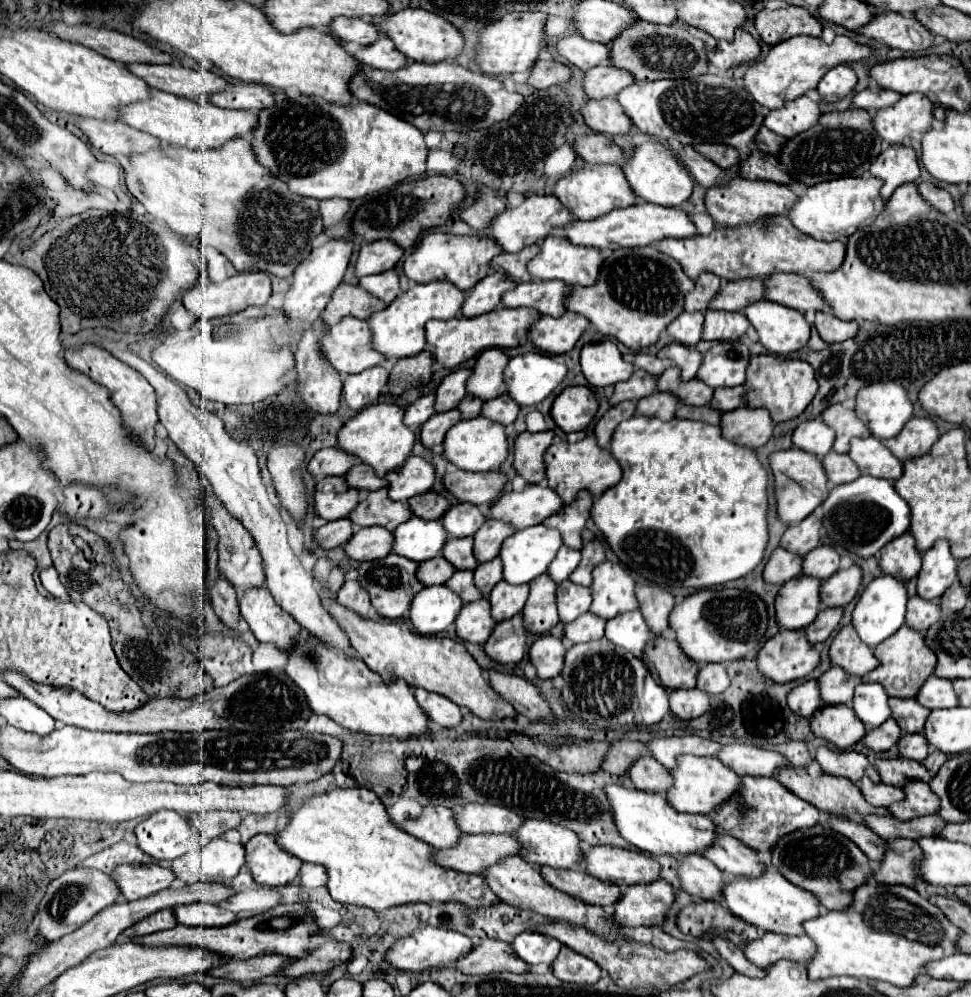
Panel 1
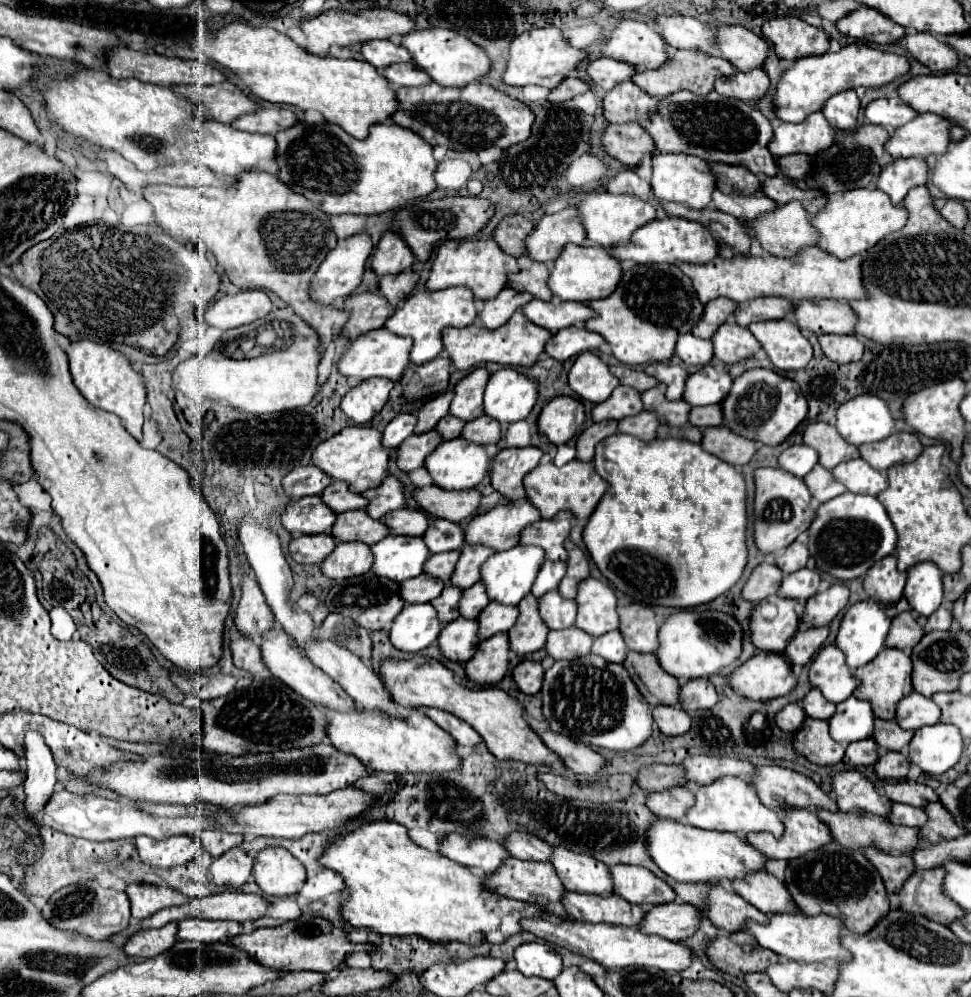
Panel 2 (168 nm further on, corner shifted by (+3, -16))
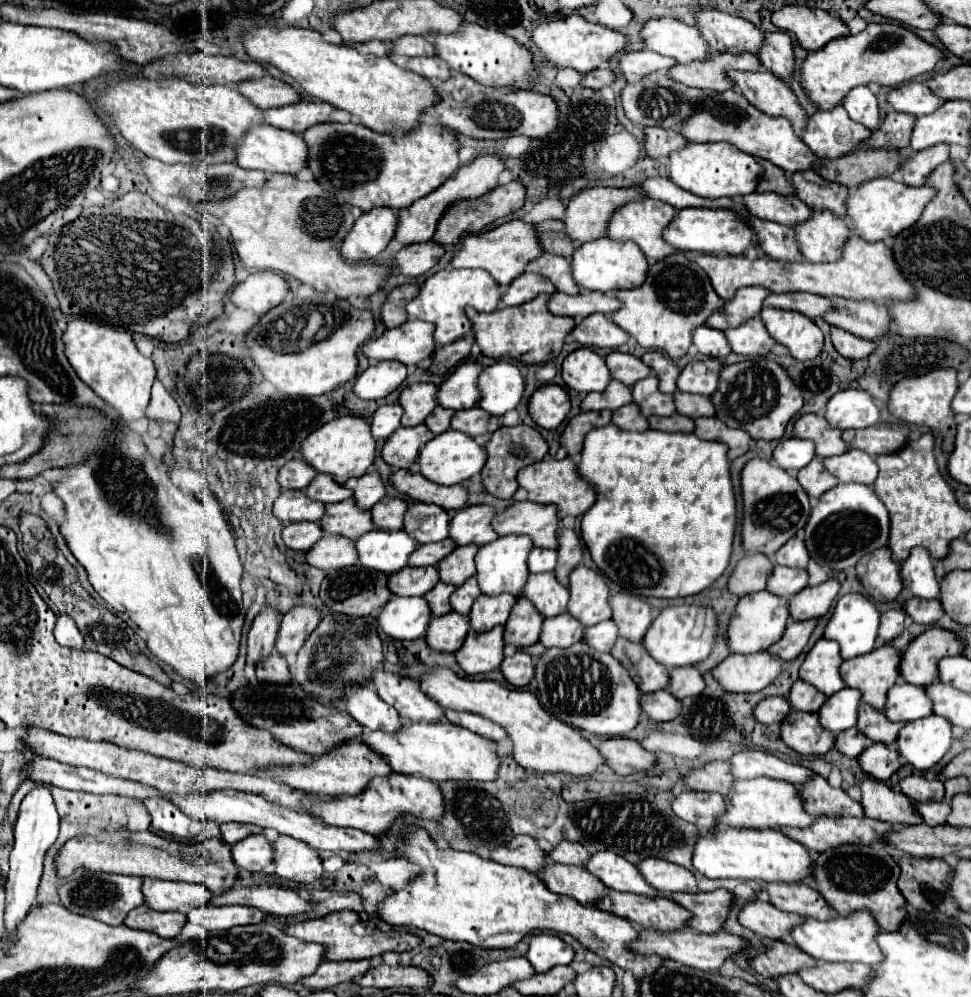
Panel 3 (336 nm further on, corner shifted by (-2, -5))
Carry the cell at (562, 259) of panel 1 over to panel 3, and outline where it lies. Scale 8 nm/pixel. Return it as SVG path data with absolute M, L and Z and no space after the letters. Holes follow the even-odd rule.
M601 237L589 243L583 243L575 249L571 257L571 273L575 283L585 291L615 291L615 289L635 289L643 283L643 273L647 273L647 259L633 241L613 241Z

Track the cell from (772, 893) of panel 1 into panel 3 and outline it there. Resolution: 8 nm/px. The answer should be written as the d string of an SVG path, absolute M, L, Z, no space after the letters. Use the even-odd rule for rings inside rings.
M853 911L847 917L835 915L829 921L815 921L813 917L805 917L801 925L791 929L791 939L801 951L821 961L861 961L867 965L879 965L883 955L875 943L875 933L879 933L879 927L867 911Z

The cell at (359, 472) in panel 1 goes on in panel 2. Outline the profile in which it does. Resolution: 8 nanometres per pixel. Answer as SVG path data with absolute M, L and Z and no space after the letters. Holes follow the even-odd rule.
M332 482L318 496L336 514L348 512L348 510L364 510L368 506L368 500L364 496L360 496L360 494L350 492L346 482Z

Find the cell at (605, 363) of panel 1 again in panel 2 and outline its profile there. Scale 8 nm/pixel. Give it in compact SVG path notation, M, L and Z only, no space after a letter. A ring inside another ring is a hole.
M592 352L576 358L568 372L568 386L586 402L604 402L618 386L618 378L610 374L608 366Z

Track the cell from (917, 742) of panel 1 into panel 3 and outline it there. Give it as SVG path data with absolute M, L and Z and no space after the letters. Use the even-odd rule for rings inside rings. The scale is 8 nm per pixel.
M871 743L859 757L859 763L867 775L873 775L879 781L887 781L903 763L895 749L883 743Z

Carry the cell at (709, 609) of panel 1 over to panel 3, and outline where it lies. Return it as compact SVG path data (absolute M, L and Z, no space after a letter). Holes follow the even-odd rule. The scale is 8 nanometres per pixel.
M701 605L667 607L651 623L647 637L643 639L643 645L645 645L645 649L649 649L651 657L655 657L667 669L697 665L697 663L705 661L709 657L711 649L715 647L717 625L719 625L719 619L717 619L717 613L713 607L701 607Z

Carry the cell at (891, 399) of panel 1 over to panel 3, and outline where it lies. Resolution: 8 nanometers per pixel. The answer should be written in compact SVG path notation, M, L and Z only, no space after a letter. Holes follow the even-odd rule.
M845 389L831 397L825 417L839 429L865 429L879 423L881 411L865 389Z

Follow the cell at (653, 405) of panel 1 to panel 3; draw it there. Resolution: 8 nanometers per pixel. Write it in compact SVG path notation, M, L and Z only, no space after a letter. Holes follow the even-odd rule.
M629 403L629 405L615 409L613 423L619 425L621 429L631 429L631 431L647 431L649 429L647 417L643 417L639 405L635 405L635 403Z

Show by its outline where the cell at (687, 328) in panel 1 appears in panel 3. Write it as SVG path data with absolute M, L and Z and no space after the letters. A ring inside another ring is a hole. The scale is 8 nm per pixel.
M701 325L693 331L693 345L697 347L697 351L705 357L725 357L731 353L729 345L727 345L727 339L721 331L715 331L707 325Z

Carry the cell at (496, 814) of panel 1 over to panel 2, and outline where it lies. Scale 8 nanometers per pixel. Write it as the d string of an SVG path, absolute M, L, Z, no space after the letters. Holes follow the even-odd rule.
M520 832L510 834L504 840L504 846L508 848L510 856L520 860L534 860L534 862L548 862L554 850L554 846L550 846L542 838L534 834L520 834Z

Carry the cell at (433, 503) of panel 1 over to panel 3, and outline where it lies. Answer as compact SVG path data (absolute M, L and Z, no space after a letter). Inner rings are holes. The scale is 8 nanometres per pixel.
M385 497L385 501L379 501L379 505L371 509L371 515L379 529L403 529L403 517L407 509L409 507L403 499Z

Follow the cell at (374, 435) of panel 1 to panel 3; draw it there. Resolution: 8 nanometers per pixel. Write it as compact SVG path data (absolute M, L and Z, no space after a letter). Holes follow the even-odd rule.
M339 417L327 425L315 429L307 441L303 441L303 459L319 473L329 473L337 483L351 477L363 477L375 459L375 439L371 437L371 423L361 417Z

